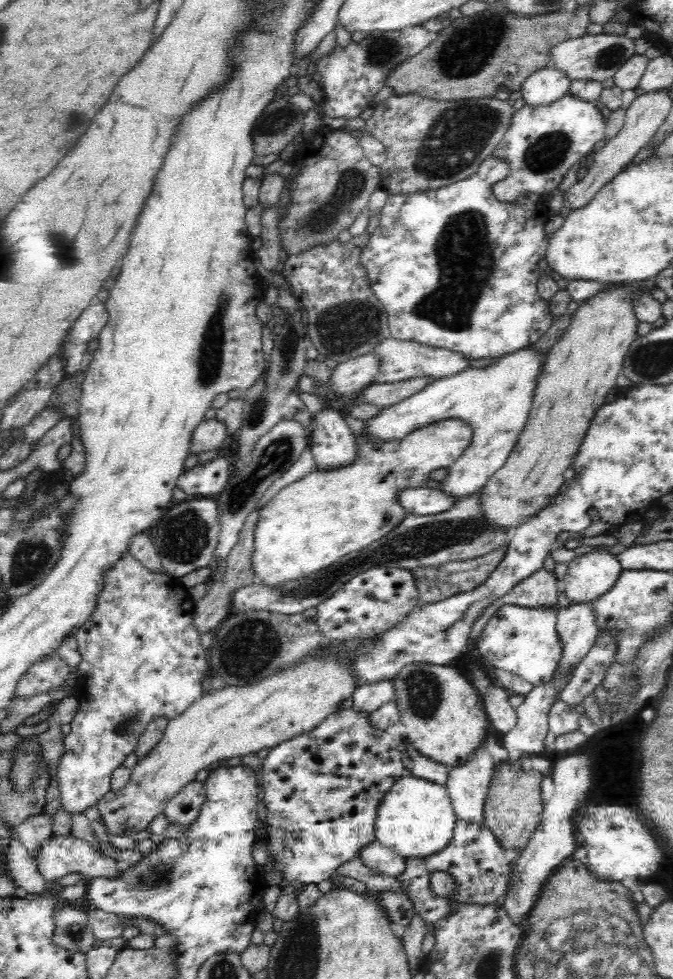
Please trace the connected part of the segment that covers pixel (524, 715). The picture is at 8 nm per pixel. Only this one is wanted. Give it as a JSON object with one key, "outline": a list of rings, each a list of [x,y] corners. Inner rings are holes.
{"outline":[[[568,673],[559,679],[552,679],[540,686],[533,686],[528,694],[525,694],[526,699],[517,708],[517,723],[514,728],[500,736],[500,746],[508,751],[506,761],[517,766],[520,759],[523,757],[538,756],[545,750],[544,738],[549,730],[548,716],[549,710],[554,702],[559,700],[562,688],[566,686],[566,682],[570,680],[572,673]]]}

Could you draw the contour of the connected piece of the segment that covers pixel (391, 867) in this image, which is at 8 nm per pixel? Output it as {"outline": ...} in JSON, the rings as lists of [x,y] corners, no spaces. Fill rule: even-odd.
{"outline":[[[370,840],[356,852],[354,857],[360,857],[362,863],[376,875],[396,877],[404,870],[404,857],[392,852],[387,846],[382,846],[378,840]]]}

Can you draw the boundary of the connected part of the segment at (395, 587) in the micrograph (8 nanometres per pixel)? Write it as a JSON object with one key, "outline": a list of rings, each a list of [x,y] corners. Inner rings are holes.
{"outline":[[[370,567],[354,575],[346,584],[316,607],[314,620],[324,639],[347,641],[378,637],[401,623],[423,599],[410,570],[390,567]]]}

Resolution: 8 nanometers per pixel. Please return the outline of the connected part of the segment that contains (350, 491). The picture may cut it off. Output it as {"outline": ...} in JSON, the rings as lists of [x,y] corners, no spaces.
{"outline":[[[350,415],[344,416],[345,420],[358,444],[358,460],[352,466],[333,471],[314,468],[302,480],[282,488],[258,510],[258,520],[252,530],[253,550],[250,558],[256,583],[273,589],[306,578],[335,564],[342,556],[366,548],[374,540],[386,536],[406,516],[406,511],[398,505],[396,494],[404,488],[421,487],[428,480],[430,472],[454,464],[468,450],[473,438],[473,428],[469,423],[450,418],[429,424],[402,441],[367,441],[363,436],[362,420],[354,420]]]}

